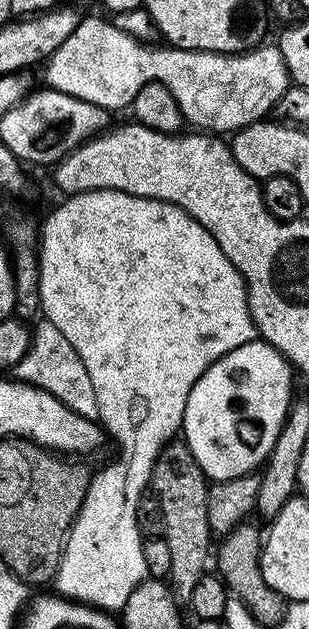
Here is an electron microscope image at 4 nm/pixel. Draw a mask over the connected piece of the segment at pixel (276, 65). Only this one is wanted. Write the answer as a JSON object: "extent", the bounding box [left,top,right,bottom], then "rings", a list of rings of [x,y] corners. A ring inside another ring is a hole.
{"extent":[43,17,290,135],"rings":[[[87,17],[81,18],[78,27],[71,32],[70,38],[66,39],[66,42],[62,43],[61,47],[58,47],[58,51],[52,53],[48,60],[45,62],[44,68],[44,79],[43,81],[49,88],[62,91],[64,94],[74,95],[76,98],[86,99],[87,102],[94,103],[95,106],[100,106],[103,109],[109,111],[115,111],[115,109],[120,109],[122,107],[127,108],[131,106],[134,97],[144,85],[148,82],[158,81],[166,87],[168,87],[170,93],[176,99],[176,103],[183,115],[183,120],[190,124],[193,128],[207,131],[216,135],[228,135],[233,131],[239,129],[244,129],[250,124],[254,124],[256,121],[263,121],[269,115],[268,112],[275,110],[279,101],[282,99],[283,95],[290,88],[290,78],[288,76],[288,68],[286,63],[282,59],[279,48],[275,44],[268,45],[269,43],[261,44],[255,49],[249,49],[247,53],[241,53],[239,55],[233,55],[231,53],[214,53],[214,52],[200,52],[197,49],[178,49],[169,45],[151,45],[145,42],[140,42],[134,39],[130,35],[126,34],[124,31],[114,27],[111,20],[107,18],[100,17]]]}

